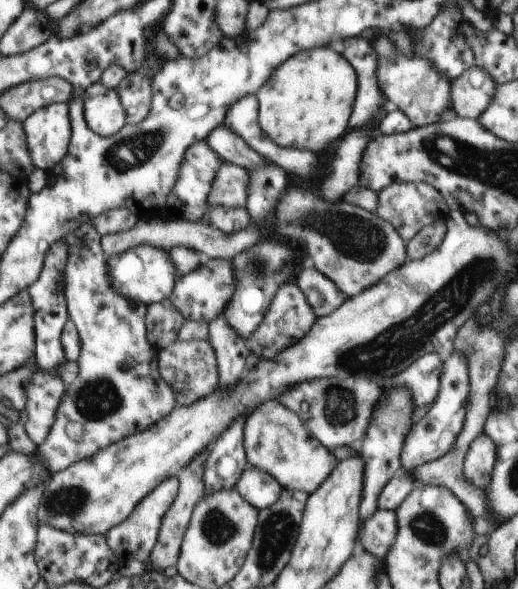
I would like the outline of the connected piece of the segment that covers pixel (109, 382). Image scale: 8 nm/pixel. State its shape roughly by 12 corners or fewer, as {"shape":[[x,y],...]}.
{"shape":[[102,236],[65,237],[78,374],[33,448],[50,473],[174,411],[147,305],[112,289]]}

